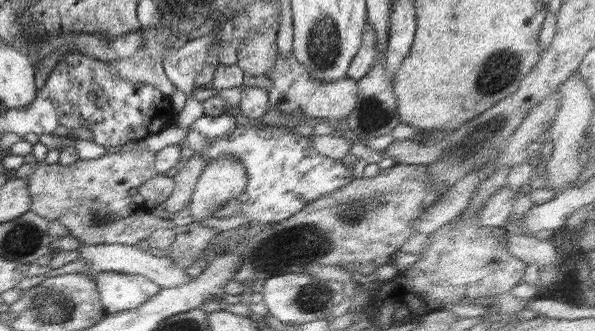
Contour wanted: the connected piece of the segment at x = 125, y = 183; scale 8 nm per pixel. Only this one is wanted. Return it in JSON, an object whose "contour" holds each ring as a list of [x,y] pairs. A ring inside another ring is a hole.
{"contour":[[[133,149],[128,152],[115,152],[102,155],[98,159],[79,159],[70,165],[48,164],[37,161],[34,156],[24,156],[24,163],[36,165],[34,174],[27,178],[28,191],[31,198],[31,211],[48,221],[58,221],[69,230],[81,244],[119,244],[136,246],[140,250],[149,252],[148,239],[158,229],[179,230],[179,226],[172,220],[160,218],[156,209],[135,205],[131,201],[129,191],[138,188],[146,180],[156,176],[155,153],[148,149]]]}

